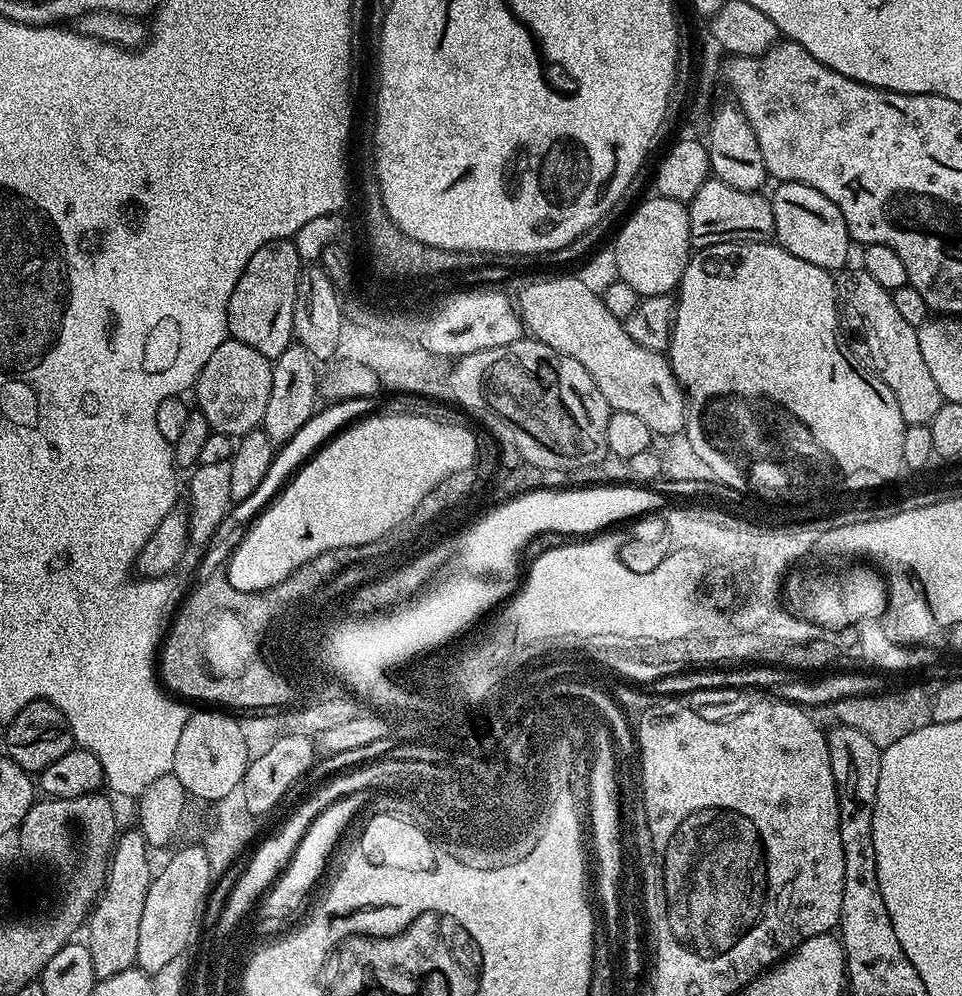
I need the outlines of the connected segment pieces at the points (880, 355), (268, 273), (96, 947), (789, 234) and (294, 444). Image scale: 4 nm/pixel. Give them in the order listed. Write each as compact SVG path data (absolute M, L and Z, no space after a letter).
M849 267L835 277L836 306L843 327L848 327L856 335L860 343L859 355L866 361L867 367L875 376L882 378L882 382L890 386L894 398L898 398L898 410L902 410L905 425L929 425L946 401L938 390L938 382L934 382L926 361L922 359L917 328L899 316L889 289L878 286L878 282L874 282L863 267L855 267Z
M291 239L271 240L266 246L246 262L234 294L228 303L229 337L262 354L275 362L294 342L294 306L298 294L298 282L302 271L302 261L295 243Z
M124 830L117 835L112 858L108 861L108 877L104 880L104 889L93 904L86 921L86 943L90 950L90 962L94 962L97 980L110 978L136 964L142 906L146 906L146 894L154 875L148 854L149 844L139 830Z
M786 180L777 183L775 187L770 192L774 210L775 243L794 254L794 258L802 258L802 262L814 262L814 266L822 266L830 273L843 269L849 263L848 251L854 248L854 241L848 235L842 210L838 210L838 206L834 206L826 194L818 194L818 190L805 184Z
M371 396L350 397L344 400L338 400L329 403L329 408L321 407L313 412L312 417L306 422L306 426L302 426L302 430L298 430L298 434L294 434L294 438L290 438L285 444L279 445L276 457L272 459L270 470L266 470L266 478L262 478L262 486L258 486L258 490L254 490L254 494L250 494L250 498L239 501L229 511L225 521L220 526L219 535L221 537L228 536L235 528L243 529L245 526L251 525L252 521L276 499L278 493L288 483L290 477L323 445L332 439L341 430L373 415L377 411L378 404Z

